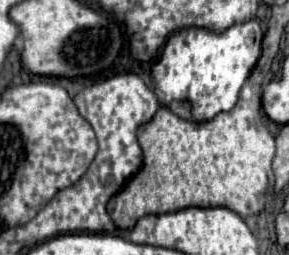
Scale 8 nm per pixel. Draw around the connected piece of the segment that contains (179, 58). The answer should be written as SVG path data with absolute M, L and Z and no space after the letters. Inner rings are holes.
M260 18L232 24L222 34L208 28L180 28L164 44L160 58L152 62L154 92L162 104L190 100L192 116L200 122L212 120L220 112L234 108L238 92L262 54L264 30Z

